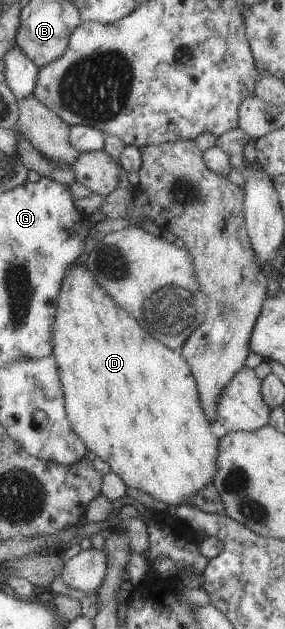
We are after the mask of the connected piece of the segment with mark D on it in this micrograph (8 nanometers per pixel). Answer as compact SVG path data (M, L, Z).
M77 263L69 268L66 278L63 280L61 293L57 302L58 310L55 323L52 327L53 356L57 367L60 369L60 380L64 391L64 402L68 420L72 431L83 440L89 451L92 451L101 460L111 467L111 472L115 473L125 483L127 488L135 488L148 494L151 498L163 502L167 507L177 507L184 502L190 502L198 492L213 481L217 473L217 458L219 455L220 439L213 434L213 422L207 419L200 404L198 387L195 378L192 376L187 360L183 359L180 350L175 351L167 348L165 344L159 344L153 336L149 336L143 328L139 327L137 320L132 318L127 312L123 312L119 306L103 291L103 288L95 281L91 272Z

